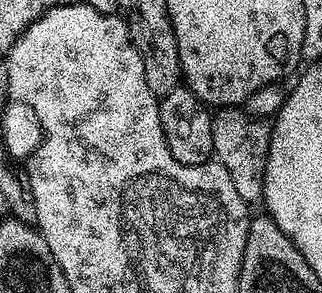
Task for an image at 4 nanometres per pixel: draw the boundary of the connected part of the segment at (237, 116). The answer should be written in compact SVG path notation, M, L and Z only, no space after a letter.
M221 108L213 114L213 158L231 176L235 192L250 204L260 203L265 197L265 169L273 127L268 121L254 118L241 108Z

